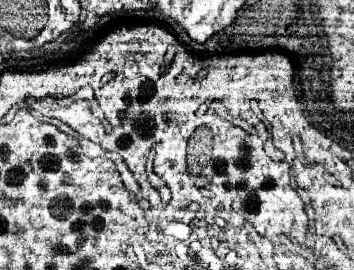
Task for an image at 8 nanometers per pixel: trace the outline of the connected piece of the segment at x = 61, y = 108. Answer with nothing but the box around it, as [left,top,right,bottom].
[39,100,105,144]

